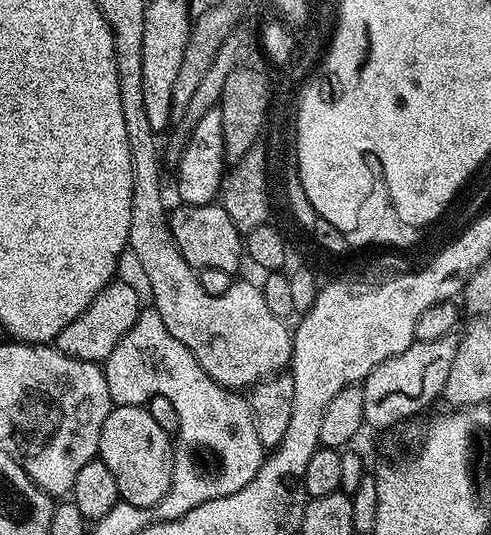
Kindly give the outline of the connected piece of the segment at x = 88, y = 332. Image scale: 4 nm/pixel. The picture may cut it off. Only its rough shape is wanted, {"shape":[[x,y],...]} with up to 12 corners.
{"shape":[[112,280],[57,335],[56,350],[102,363],[141,309]]}

